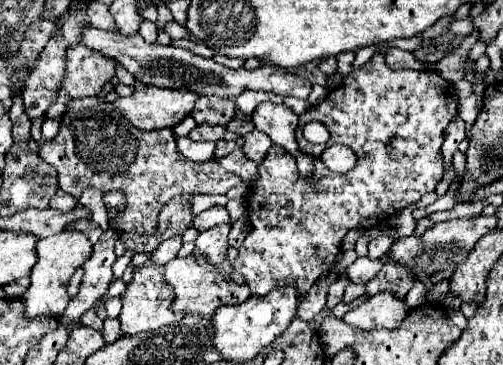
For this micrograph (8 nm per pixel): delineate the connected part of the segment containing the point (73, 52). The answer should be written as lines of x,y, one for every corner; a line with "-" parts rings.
82,44
68,46
66,72
58,88
58,98
50,106
50,118
60,118
68,102
84,96
98,96
106,80
114,76
112,62
100,52
88,52

